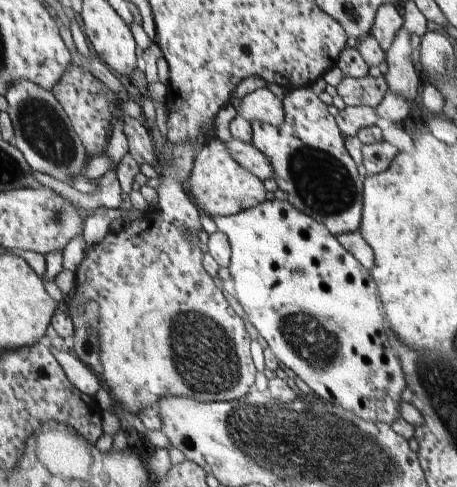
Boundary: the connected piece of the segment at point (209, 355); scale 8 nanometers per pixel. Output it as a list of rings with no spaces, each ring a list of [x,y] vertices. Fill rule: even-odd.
[[[173,144],[172,158],[165,162],[162,160],[161,167],[158,169],[160,186],[157,192],[159,201],[153,210],[148,210],[144,216],[134,221],[124,221],[124,227],[118,234],[107,233],[102,242],[94,246],[86,246],[84,258],[75,270],[75,288],[73,295],[76,296],[78,302],[94,301],[100,306],[98,312],[98,332],[100,334],[100,366],[102,366],[102,382],[106,384],[106,389],[113,397],[116,403],[122,404],[127,415],[138,415],[140,410],[146,406],[155,406],[156,402],[164,396],[184,396],[196,399],[200,402],[214,401],[234,401],[246,396],[248,388],[254,384],[256,378],[256,368],[252,362],[252,354],[250,354],[250,334],[246,332],[246,326],[242,322],[242,318],[238,316],[236,308],[230,308],[230,304],[226,302],[226,298],[222,296],[222,292],[216,288],[216,284],[212,282],[212,278],[206,274],[206,270],[202,268],[202,252],[200,248],[194,248],[188,240],[184,240],[182,232],[184,226],[188,232],[201,232],[200,230],[200,214],[196,210],[196,206],[192,204],[192,200],[188,198],[188,194],[184,192],[182,182],[189,180],[191,170],[195,164],[195,156],[198,151],[192,144]]]

